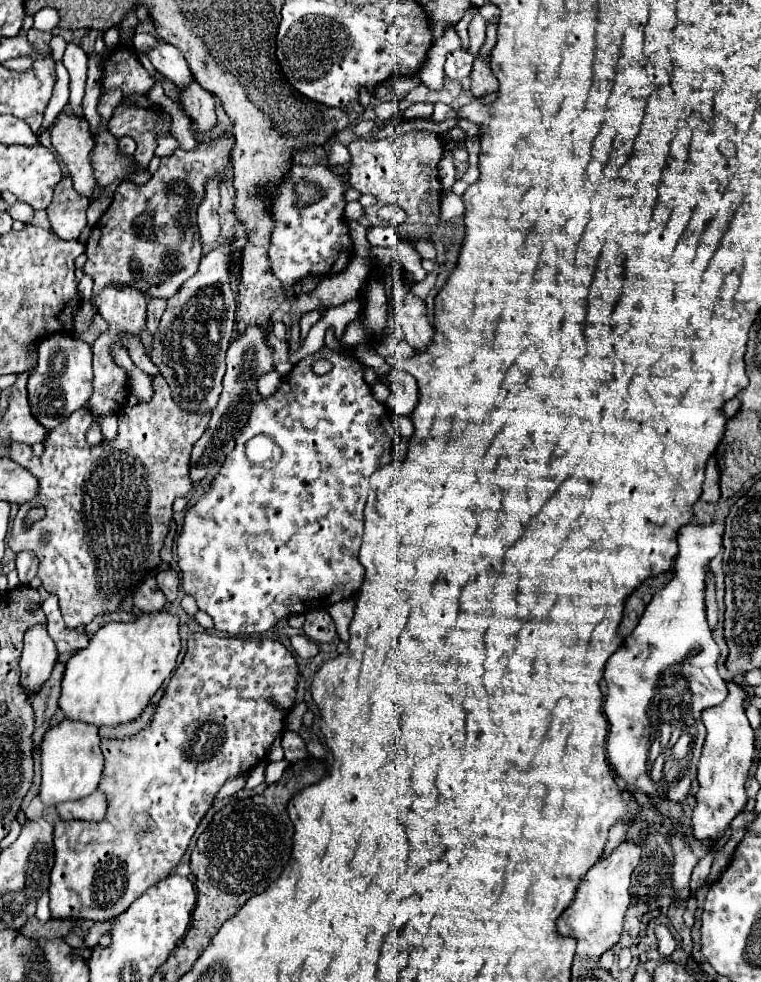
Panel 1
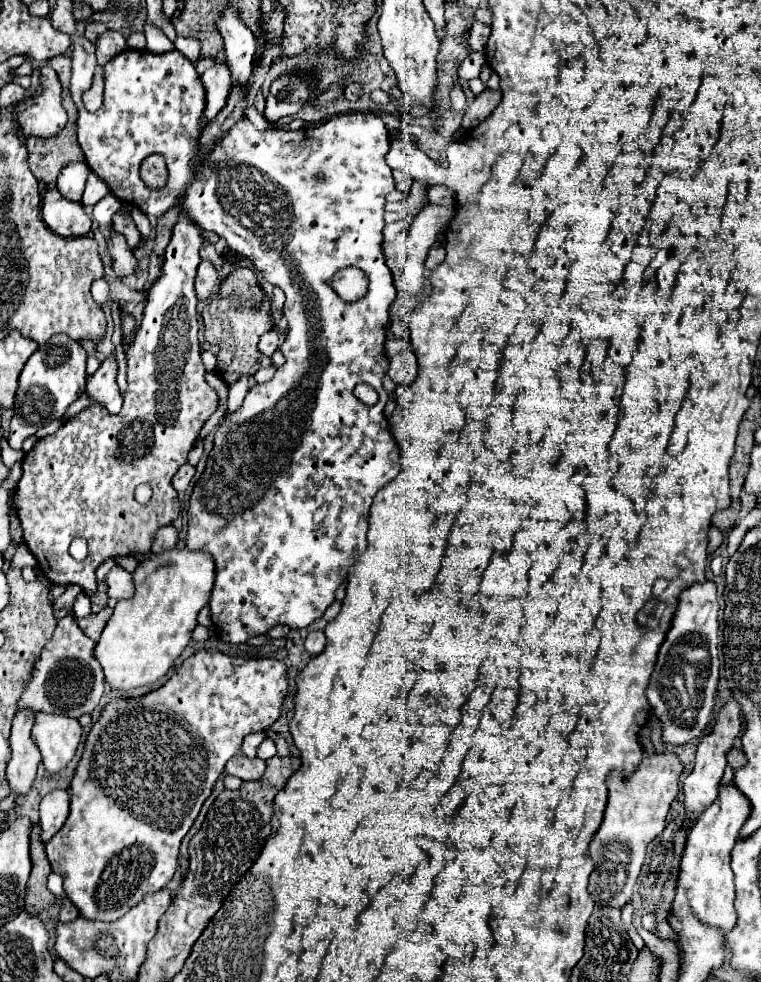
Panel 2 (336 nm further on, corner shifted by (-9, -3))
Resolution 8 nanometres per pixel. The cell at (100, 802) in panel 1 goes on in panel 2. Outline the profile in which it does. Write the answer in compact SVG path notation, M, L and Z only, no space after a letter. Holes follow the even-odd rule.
M52 790L40 802L40 828L42 840L48 842L66 822L70 814L70 794L68 790Z

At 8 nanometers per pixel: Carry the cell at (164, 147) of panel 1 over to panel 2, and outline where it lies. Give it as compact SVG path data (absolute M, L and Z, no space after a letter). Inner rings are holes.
M76 38L74 44L72 44L70 92L72 92L72 100L78 108L78 142L82 146L82 152L86 156L90 170L94 170L108 184L108 188L112 190L112 194L118 200L122 200L122 202L130 200L134 206L144 210L144 214L148 214L148 216L162 216L184 194L182 208L188 212L188 216L200 228L216 232L220 238L224 238L232 250L250 258L254 268L270 284L280 286L286 294L284 316L288 320L288 332L286 332L284 344L280 346L280 350L286 358L286 364L276 370L276 374L270 382L254 384L250 388L250 392L246 394L244 404L236 412L226 414L224 422L218 426L214 448L212 448L208 462L206 462L206 470L200 476L200 480L196 482L194 492L190 496L186 548L208 552L212 556L214 564L216 564L216 582L214 582L208 606L212 610L212 622L218 630L218 636L224 642L232 642L232 644L248 642L252 636L260 636L260 634L270 632L276 624L288 624L290 628L306 628L314 620L324 616L326 608L334 602L336 588L348 582L348 568L358 562L360 554L368 546L366 532L368 532L368 510L370 510L372 498L384 484L388 484L392 478L396 478L398 472L402 470L400 448L398 448L398 442L394 440L390 424L384 416L384 406L388 402L388 394L382 386L382 376L388 370L388 360L386 360L386 354L384 354L384 340L386 340L386 330L388 330L388 324L390 324L390 304L396 298L396 284L394 284L394 278L392 278L388 266L384 264L384 256L382 256L382 250L380 250L382 248L382 228L384 228L384 218L382 218L384 202L386 202L384 198L386 198L388 192L392 192L396 188L392 170L386 164L386 152L390 150L390 134L388 134L380 116L366 114L366 112L340 114L340 116L328 120L326 124L310 126L310 128L302 128L302 130L288 130L288 132L284 132L284 130L264 130L264 132L260 132L260 130L254 128L254 124L250 120L240 120L226 134L222 144L216 146L216 150L208 156L208 160L198 170L198 174L194 174L188 160L194 158L196 148L198 148L200 116L204 112L204 88L202 88L202 82L200 82L196 68L188 62L188 58L178 50L170 50L170 52L164 52L164 54L152 54L148 50L124 50L124 52L120 52L108 64L104 64L104 104L96 112L88 112L82 104L82 94L92 86L96 66L98 66L96 46L92 42L88 42L86 38ZM150 154L162 154L164 160L166 160L166 166L168 166L168 182L160 190L148 190L144 186L144 182L140 180L140 164ZM318 174L324 176L322 182L316 180ZM348 266L360 268L368 276L366 296L360 298L360 300L354 300L354 302L344 302L330 286L334 274L342 268L348 268ZM362 382L370 384L378 392L378 402L374 406L368 406L354 396L354 386L362 384Z

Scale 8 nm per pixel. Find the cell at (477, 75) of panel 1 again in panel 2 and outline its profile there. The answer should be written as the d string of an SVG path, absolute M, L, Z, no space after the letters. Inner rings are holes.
M484 90L480 92L474 102L466 108L466 114L464 114L464 120L462 120L462 126L472 130L476 128L480 122L484 122L492 110L500 104L500 90Z

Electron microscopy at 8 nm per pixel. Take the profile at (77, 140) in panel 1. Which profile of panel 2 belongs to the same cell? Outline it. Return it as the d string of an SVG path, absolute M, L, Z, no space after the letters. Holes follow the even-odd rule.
M50 66L40 68L40 82L44 86L42 94L34 100L34 104L18 116L24 136L36 138L54 138L66 126L68 114L62 106L62 86L58 74Z

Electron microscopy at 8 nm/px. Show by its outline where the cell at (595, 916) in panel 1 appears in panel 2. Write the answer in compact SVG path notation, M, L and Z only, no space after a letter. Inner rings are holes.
M654 754L646 756L640 768L630 776L628 782L622 782L618 772L612 772L608 784L608 804L604 810L604 820L590 842L590 856L594 860L594 872L590 874L588 892L596 904L624 908L632 898L634 882L640 874L646 846L664 830L666 814L670 802L678 794L678 776L682 764L672 754Z

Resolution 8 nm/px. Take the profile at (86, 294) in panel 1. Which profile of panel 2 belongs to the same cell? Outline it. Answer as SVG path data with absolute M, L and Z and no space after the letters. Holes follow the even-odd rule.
M106 194L106 196L94 206L92 216L94 216L94 220L98 222L98 230L102 232L106 244L110 244L110 240L112 240L112 228L110 228L110 226L112 226L112 216L120 210L120 206L122 206L122 202L120 202L114 194Z

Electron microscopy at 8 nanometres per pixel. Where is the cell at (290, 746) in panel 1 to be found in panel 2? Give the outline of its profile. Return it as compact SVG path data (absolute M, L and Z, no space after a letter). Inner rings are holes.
M266 738L266 740L258 746L258 758L268 760L268 758L272 758L274 754L276 754L276 744L274 744L274 740Z

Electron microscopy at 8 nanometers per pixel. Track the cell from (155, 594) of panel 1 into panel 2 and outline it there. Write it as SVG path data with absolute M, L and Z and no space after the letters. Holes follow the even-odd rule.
M114 566L108 576L106 576L106 584L108 584L108 596L122 600L122 598L130 598L134 596L134 580L132 574L126 572L120 566Z

